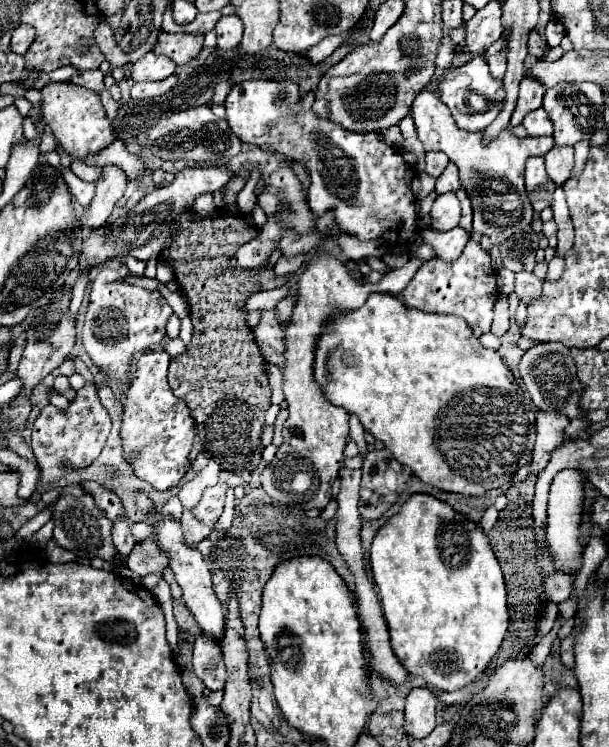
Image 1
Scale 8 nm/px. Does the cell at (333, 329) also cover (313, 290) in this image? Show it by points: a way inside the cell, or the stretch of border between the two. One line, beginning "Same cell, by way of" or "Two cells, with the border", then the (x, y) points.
Two cells, with the border (313, 363), (315, 339), (317, 335), (321, 334), (324, 322), (329, 320), (337, 311), (360, 308), (360, 306), (364, 305), (364, 302)

